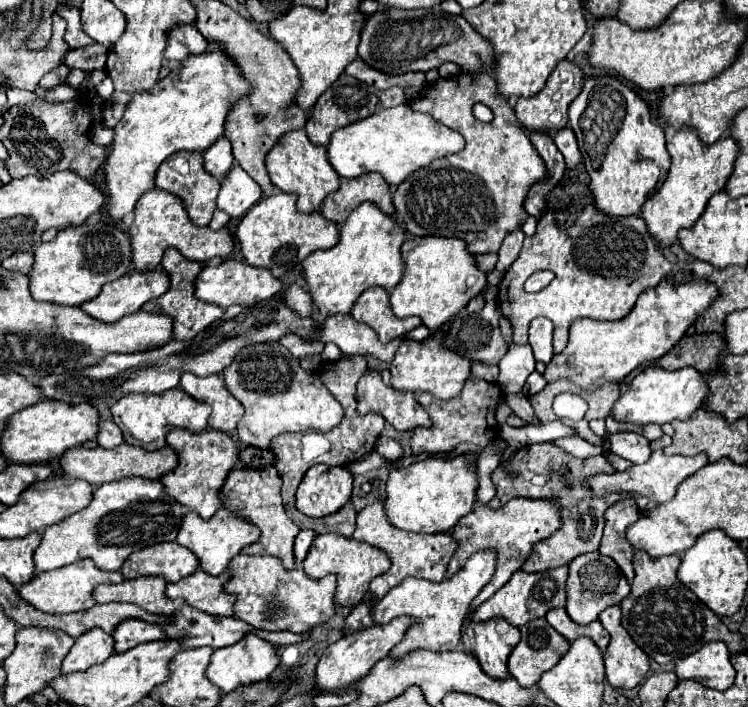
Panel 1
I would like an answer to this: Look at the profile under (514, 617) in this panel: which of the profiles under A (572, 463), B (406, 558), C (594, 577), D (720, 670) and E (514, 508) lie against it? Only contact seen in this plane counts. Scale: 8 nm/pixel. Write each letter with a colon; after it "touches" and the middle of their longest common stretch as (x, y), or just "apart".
A: touches (544, 570)
B: apart
C: touches (565, 586)
D: apart
E: touches (496, 590)

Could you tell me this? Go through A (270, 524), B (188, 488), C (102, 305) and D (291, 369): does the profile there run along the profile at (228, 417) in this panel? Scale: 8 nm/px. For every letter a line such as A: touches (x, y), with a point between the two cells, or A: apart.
A: apart
B: touches (220, 430)
C: apart
D: touches (236, 399)

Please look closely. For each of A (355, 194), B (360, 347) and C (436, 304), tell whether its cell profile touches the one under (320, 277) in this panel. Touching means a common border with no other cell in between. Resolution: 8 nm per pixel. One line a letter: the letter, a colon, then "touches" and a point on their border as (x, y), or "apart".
A: touches (369, 202)
B: touches (334, 314)
C: touches (403, 267)

